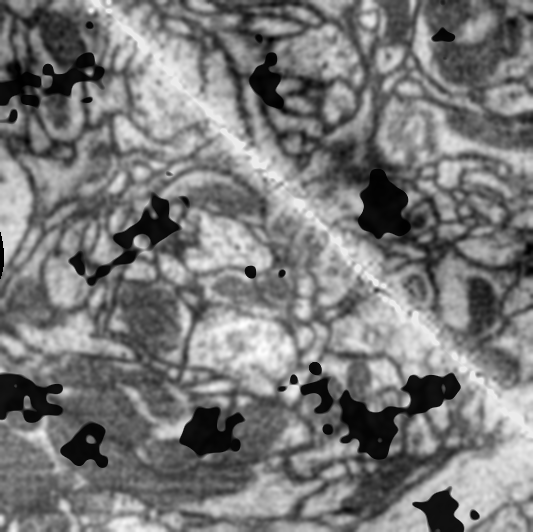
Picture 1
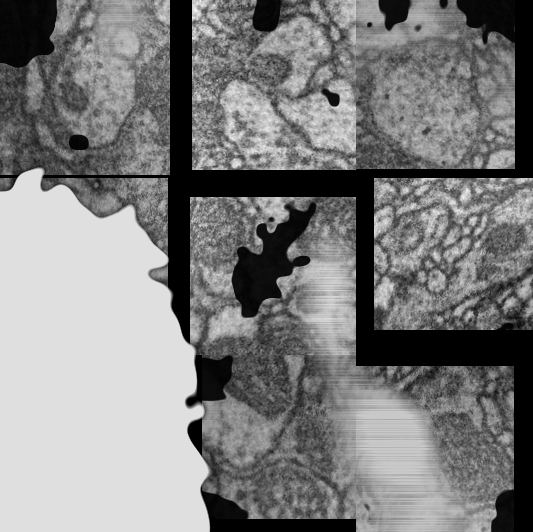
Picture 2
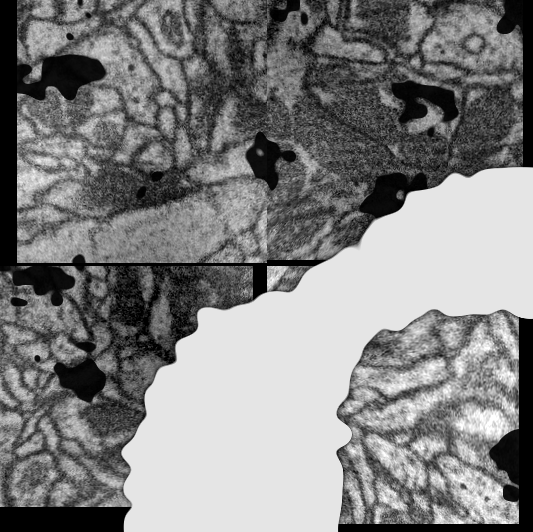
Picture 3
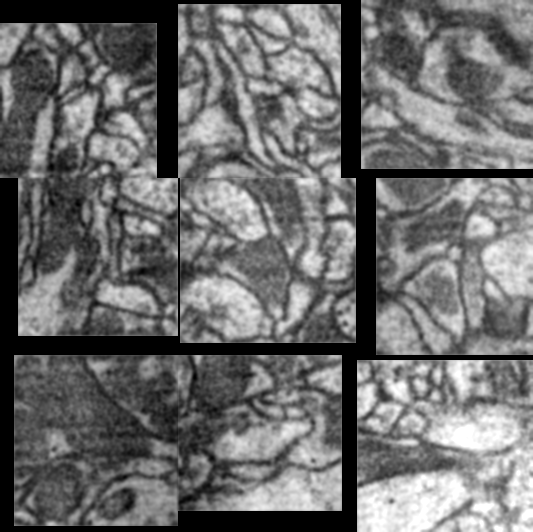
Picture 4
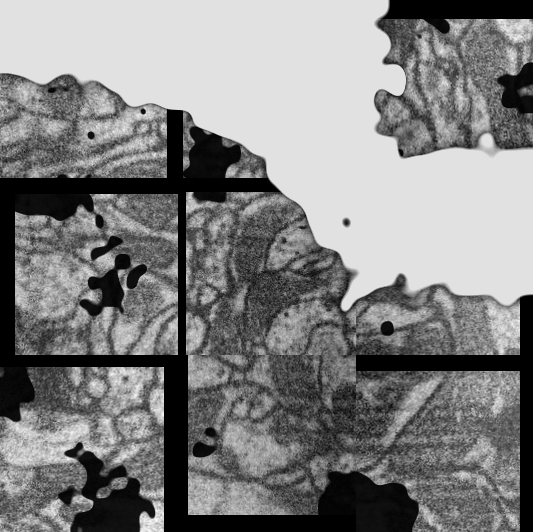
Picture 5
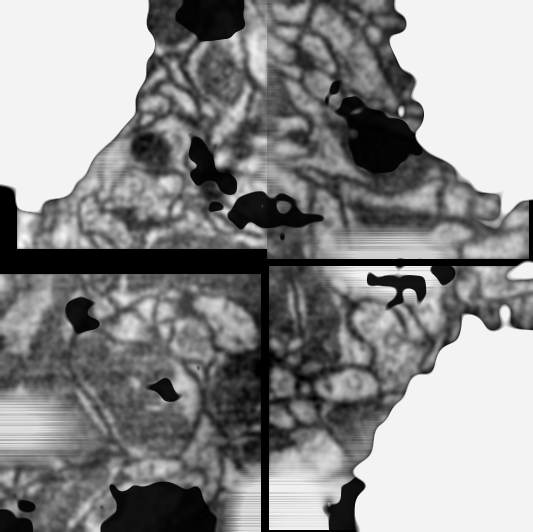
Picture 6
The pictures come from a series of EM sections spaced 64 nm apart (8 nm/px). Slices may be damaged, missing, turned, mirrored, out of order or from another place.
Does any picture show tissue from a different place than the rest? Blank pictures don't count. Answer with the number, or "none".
2

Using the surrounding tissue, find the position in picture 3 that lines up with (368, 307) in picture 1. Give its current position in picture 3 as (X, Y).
(96, 41)

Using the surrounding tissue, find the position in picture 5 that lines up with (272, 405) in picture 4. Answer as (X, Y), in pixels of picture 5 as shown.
(256, 409)

